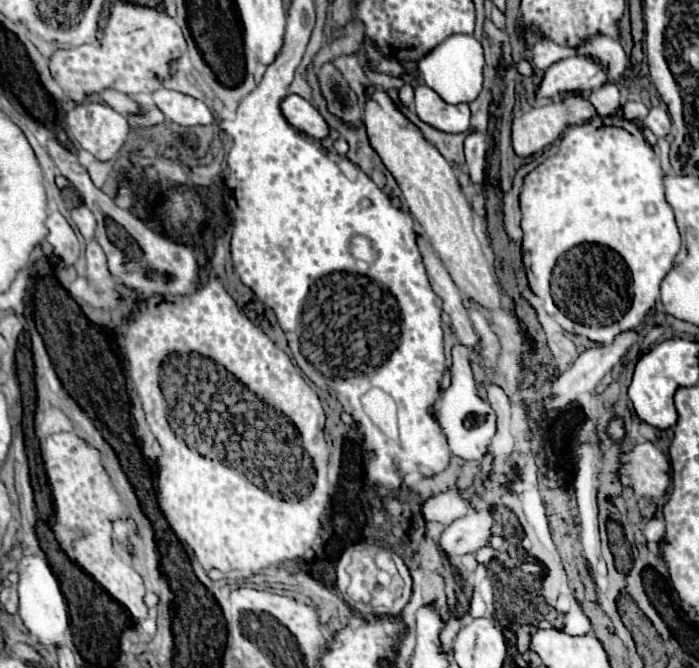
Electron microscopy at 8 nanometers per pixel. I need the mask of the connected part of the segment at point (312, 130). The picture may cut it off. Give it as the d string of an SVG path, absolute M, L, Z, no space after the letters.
M287 95L281 103L281 111L293 127L307 133L309 137L313 137L313 139L329 137L329 125L319 115L319 111L309 101L305 101L303 97Z

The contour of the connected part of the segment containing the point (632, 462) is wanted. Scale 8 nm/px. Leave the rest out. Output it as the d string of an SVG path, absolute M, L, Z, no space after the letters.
M653 443L635 445L619 473L621 483L631 485L641 497L659 499L667 493L671 483L669 459Z

